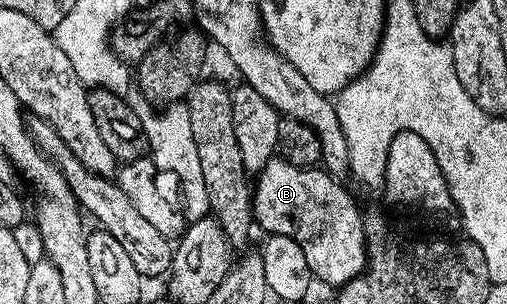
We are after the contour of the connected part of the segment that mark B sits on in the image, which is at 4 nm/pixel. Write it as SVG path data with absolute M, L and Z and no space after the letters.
M273 158L267 160L260 169L251 189L252 214L257 225L265 228L265 233L274 236L292 236L302 246L306 263L310 265L313 277L324 284L339 286L353 280L364 271L368 263L368 247L364 241L364 217L361 209L356 209L356 200L340 185L341 181L323 167L299 168L290 162Z

